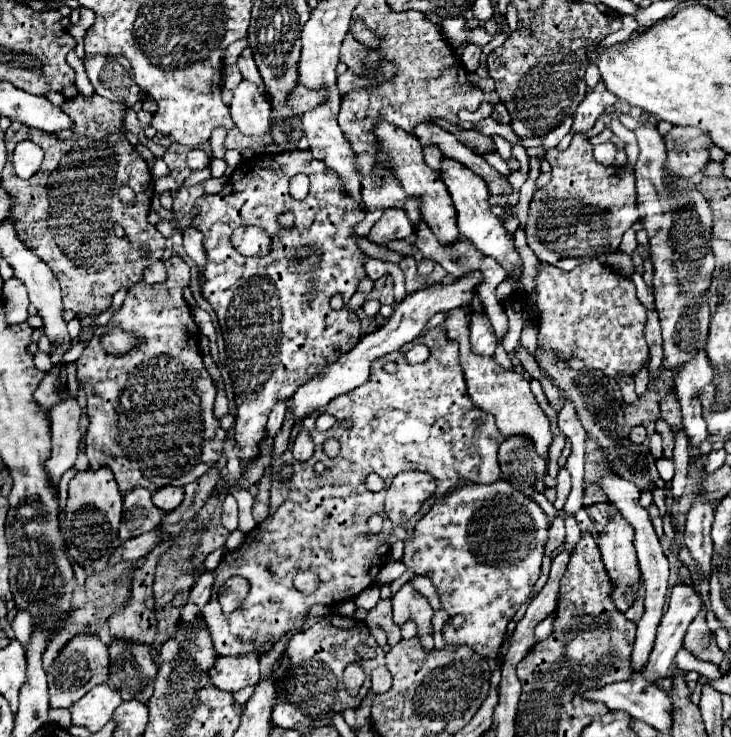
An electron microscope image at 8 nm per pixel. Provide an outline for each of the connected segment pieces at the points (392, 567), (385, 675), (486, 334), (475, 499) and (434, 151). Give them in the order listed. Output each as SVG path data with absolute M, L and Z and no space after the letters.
M386 562L384 568L380 570L378 574L378 586L384 586L384 584L392 584L396 578L402 576L402 572L406 570L406 566L402 562Z
M385 666L375 669L371 675L371 690L375 694L387 692L392 685L392 676Z
M470 312L470 344L474 354L492 356L496 350L496 334L484 312Z
M504 480L494 484L464 484L442 498L442 502L436 502L432 510L422 520L418 520L414 538L406 542L402 562L418 576L428 576L434 582L442 600L442 610L450 612L450 616L462 614L466 618L460 630L448 628L448 634L444 634L448 644L466 644L484 658L496 658L498 648L504 642L508 622L528 600L532 586L540 578L548 528L550 522L542 508Z
M424 146L424 160L430 168L434 168L436 172L440 172L440 162L444 160L442 152L438 146Z

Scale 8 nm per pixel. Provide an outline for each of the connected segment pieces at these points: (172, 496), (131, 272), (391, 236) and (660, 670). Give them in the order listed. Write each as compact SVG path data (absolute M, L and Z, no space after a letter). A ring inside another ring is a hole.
M164 486L164 488L160 488L160 492L156 490L152 494L152 502L156 504L156 508L160 508L164 512L172 512L174 508L178 508L182 498L184 498L182 488L170 488L170 486Z
M78 94L74 98L68 98L62 104L62 110L70 116L73 123L74 135L69 140L61 140L53 133L28 128L20 122L12 122L12 126L6 130L8 158L12 158L18 142L30 140L45 152L39 172L50 174L36 174L28 180L20 180L12 172L12 162L8 160L2 176L10 178L6 186L14 198L12 218L16 234L20 236L24 246L30 248L40 260L44 260L56 274L62 286L64 310L72 310L78 314L78 320L84 326L80 332L80 342L88 342L92 338L92 330L88 330L86 326L104 308L110 306L112 296L120 288L128 288L140 282L142 272L154 260L162 258L166 240L156 230L156 226L148 222L150 200L154 196L154 180L146 160L136 152L122 130L128 106L124 102L106 100L98 94L90 98ZM62 156L82 158L72 160L80 162L78 166L55 170ZM122 186L130 186L134 190L134 202L124 204L118 198L118 190ZM114 224L120 224L124 228L126 238L118 238L114 234ZM142 246L150 246L148 254L142 254Z
M384 210L382 218L372 226L370 234L366 236L374 244L386 244L390 240L400 240L400 238L410 238L414 234L412 222L406 218L406 212L402 210Z
M678 578L676 584L674 584L674 588L672 588L670 600L668 600L668 610L666 610L666 614L662 616L662 622L660 622L660 626L658 626L654 650L652 650L650 660L648 660L648 664L646 664L644 672L642 672L644 678L646 678L650 684L656 684L658 680L662 680L662 678L666 678L666 676L670 674L670 668L672 668L672 664L674 664L674 656L676 656L676 652L682 648L682 638L684 638L684 634L686 634L686 628L688 628L688 624L696 618L696 614L700 612L700 608L702 608L700 594L698 594L694 588L686 586L686 584Z

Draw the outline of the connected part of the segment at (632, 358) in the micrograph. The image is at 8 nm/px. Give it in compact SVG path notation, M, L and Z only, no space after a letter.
M598 260L584 262L572 272L540 264L536 288L532 300L540 312L540 348L554 350L564 360L578 356L588 370L600 370L608 378L618 378L618 374L634 376L644 366L648 358L644 338L646 308L636 298L630 278L602 266Z

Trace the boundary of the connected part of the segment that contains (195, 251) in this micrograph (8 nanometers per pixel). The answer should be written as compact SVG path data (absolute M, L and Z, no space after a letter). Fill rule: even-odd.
M198 228L184 230L184 250L186 254L198 264L198 268L204 268L204 250L202 250L202 232Z

